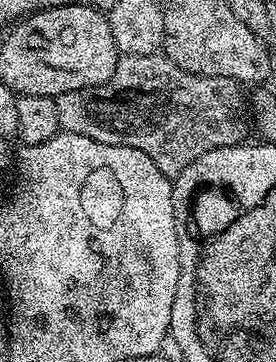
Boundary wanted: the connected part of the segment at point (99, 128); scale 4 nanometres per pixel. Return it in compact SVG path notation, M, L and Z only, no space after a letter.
M163 53L155 55L121 55L114 77L102 85L74 89L55 96L58 125L69 135L90 137L102 145L138 149L158 165L163 175L175 177L198 157L223 147L239 147L250 135L250 103L245 88L226 77L195 75L170 61Z

